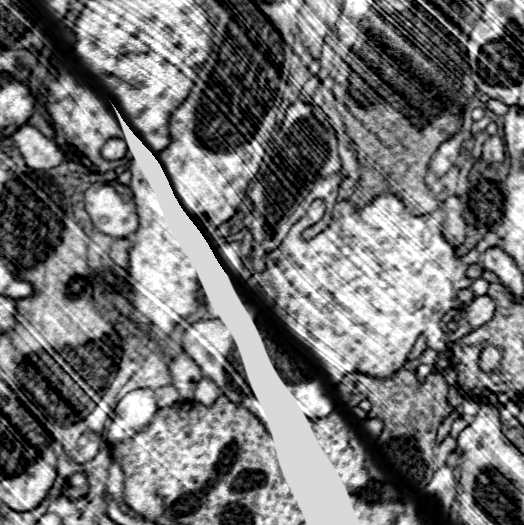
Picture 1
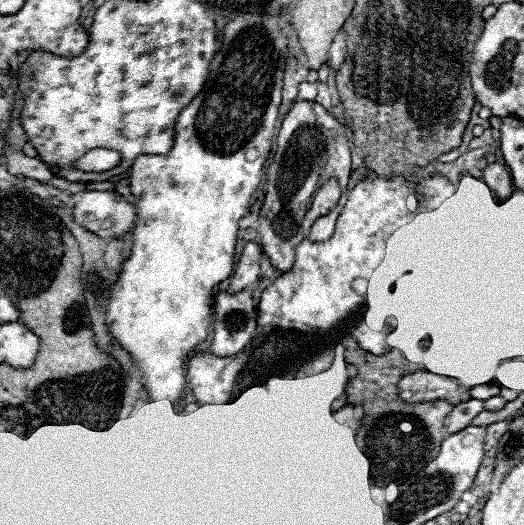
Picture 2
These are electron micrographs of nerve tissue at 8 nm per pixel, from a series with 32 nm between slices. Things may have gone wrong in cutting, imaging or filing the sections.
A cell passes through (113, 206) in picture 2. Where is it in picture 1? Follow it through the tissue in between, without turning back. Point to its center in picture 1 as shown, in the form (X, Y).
(111, 207)

